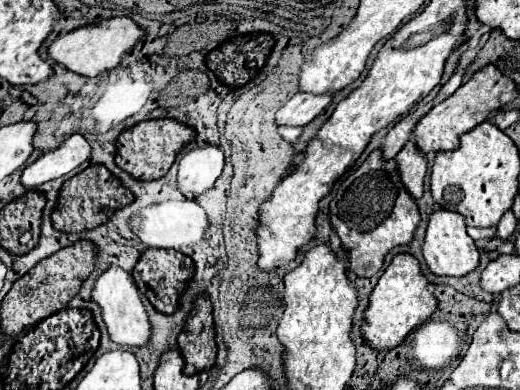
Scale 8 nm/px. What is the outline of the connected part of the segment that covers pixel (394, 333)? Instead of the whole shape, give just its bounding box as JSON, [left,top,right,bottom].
[363,253,437,349]

